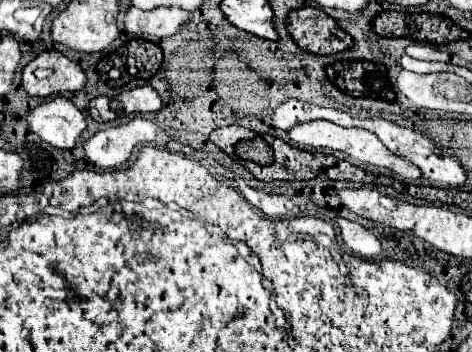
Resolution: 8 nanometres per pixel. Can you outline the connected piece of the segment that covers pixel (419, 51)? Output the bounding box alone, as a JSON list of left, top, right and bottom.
[406,42,456,62]

